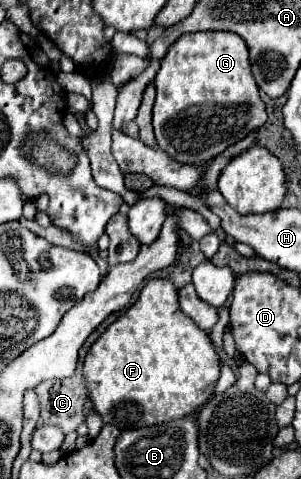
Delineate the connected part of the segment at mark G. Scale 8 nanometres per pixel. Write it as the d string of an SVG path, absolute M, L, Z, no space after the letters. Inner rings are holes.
M229 31L181 35L161 59L155 88L153 127L157 145L181 163L201 165L267 121L265 103L251 73L247 45Z

